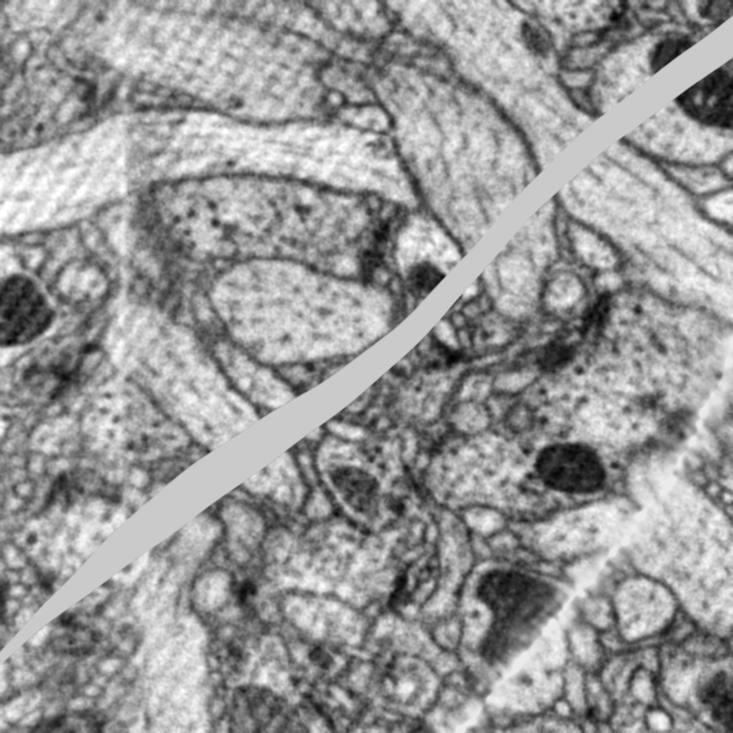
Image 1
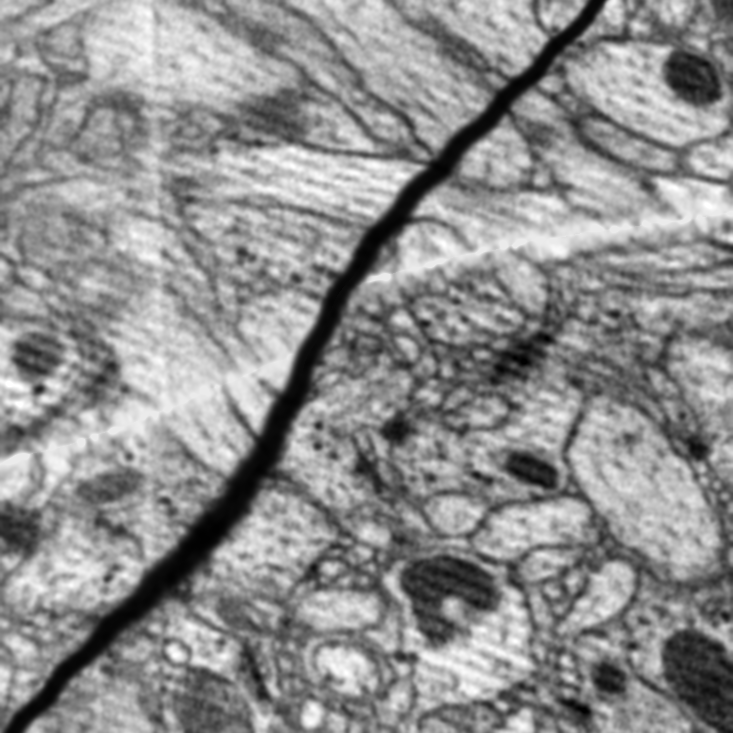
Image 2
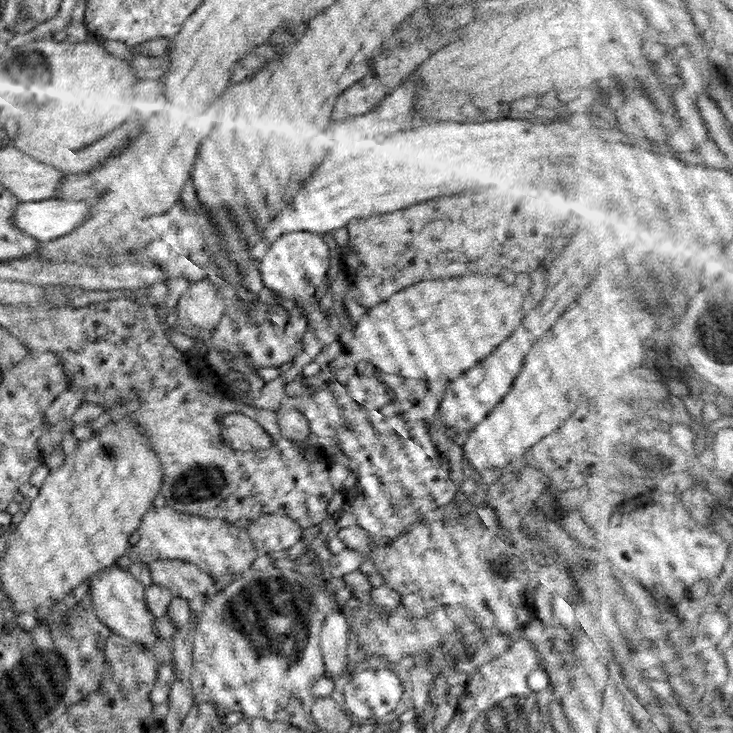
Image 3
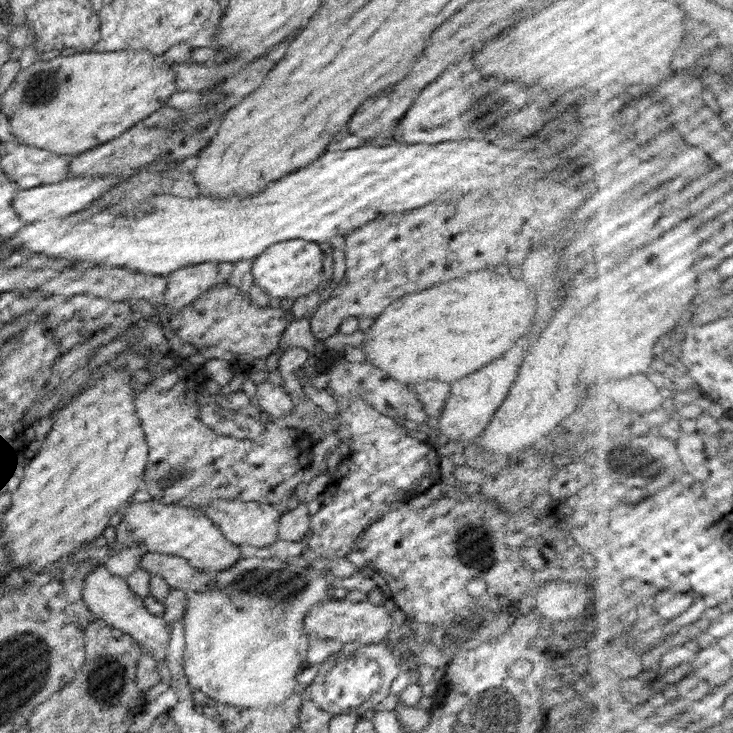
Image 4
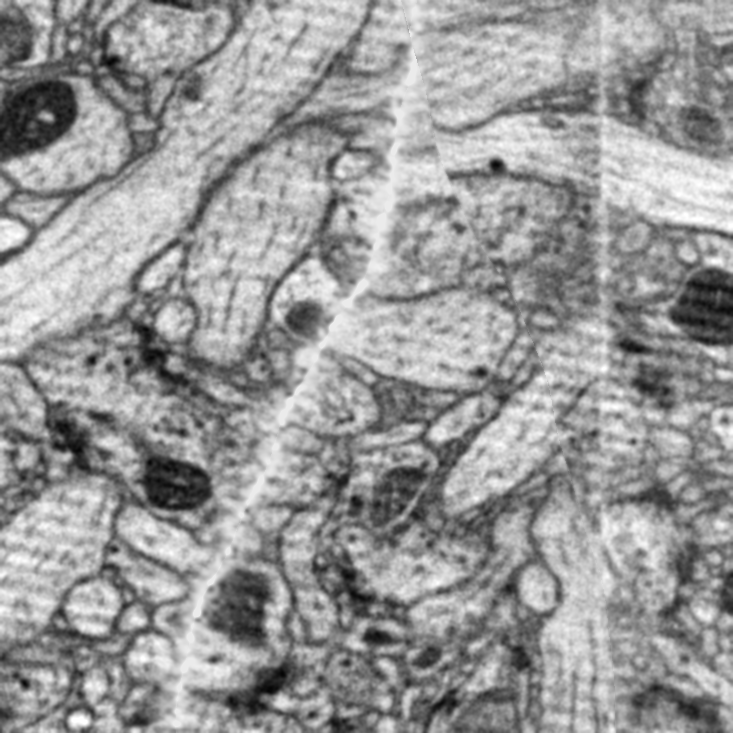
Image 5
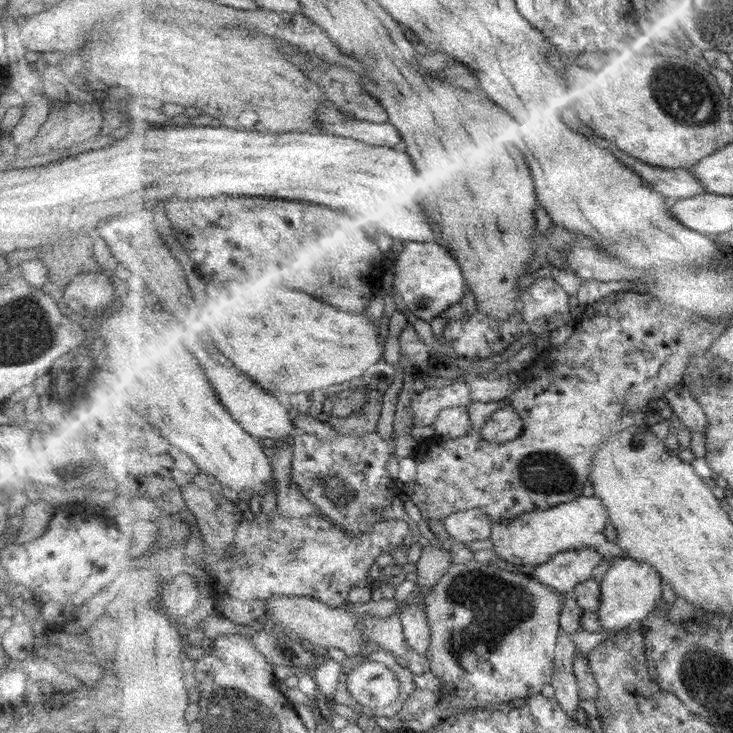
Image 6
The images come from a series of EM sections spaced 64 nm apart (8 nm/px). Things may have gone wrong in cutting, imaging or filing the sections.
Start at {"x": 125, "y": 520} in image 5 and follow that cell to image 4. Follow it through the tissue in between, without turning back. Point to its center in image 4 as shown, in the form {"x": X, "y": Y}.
{"x": 167, "y": 529}

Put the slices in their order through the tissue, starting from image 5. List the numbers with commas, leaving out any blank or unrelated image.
5, 1, 6, 3, 2, 4

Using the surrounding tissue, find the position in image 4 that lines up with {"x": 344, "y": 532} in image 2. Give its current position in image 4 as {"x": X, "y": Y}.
{"x": 352, "y": 547}

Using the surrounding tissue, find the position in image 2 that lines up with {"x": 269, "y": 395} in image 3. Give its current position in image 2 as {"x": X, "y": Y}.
{"x": 453, "y": 373}

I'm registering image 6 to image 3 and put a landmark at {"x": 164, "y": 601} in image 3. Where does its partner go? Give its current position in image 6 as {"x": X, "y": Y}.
{"x": 581, "y": 594}

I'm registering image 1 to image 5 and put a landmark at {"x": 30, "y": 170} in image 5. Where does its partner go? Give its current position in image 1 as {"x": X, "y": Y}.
{"x": 715, "y": 147}

